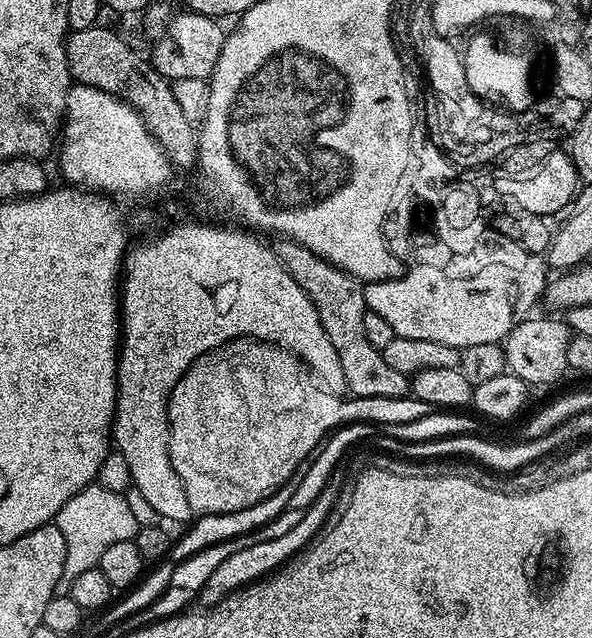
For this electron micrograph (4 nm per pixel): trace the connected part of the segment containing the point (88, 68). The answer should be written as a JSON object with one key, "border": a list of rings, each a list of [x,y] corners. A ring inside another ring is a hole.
{"border":[[[98,26],[72,31],[65,43],[73,80],[100,91],[120,93],[121,98],[139,112],[147,131],[159,142],[169,161],[177,168],[193,168],[199,160],[200,138],[197,126],[179,108],[172,83],[119,35],[119,32]]]}

